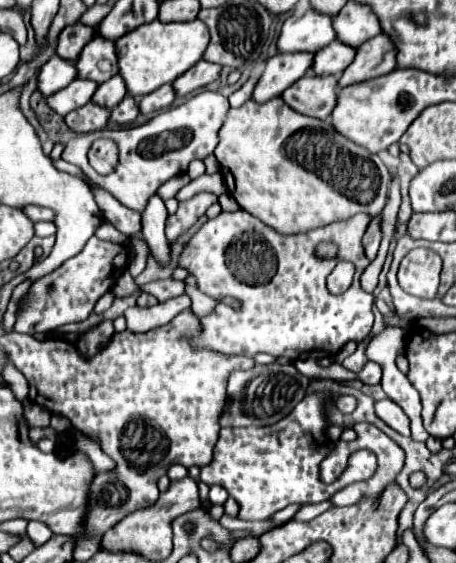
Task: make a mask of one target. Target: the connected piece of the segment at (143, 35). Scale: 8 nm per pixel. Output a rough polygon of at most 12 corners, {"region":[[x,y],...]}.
{"region":[[202,20],[118,38],[132,96],[172,84],[210,42]]}

